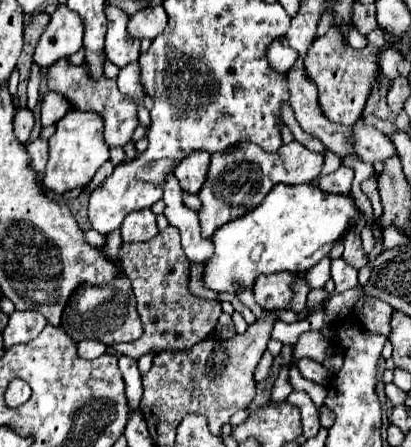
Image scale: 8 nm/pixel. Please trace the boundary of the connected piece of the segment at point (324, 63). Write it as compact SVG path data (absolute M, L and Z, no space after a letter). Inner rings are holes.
M332 26L324 36L316 38L308 50L308 56L304 62L306 72L318 86L320 108L330 122L336 122L342 126L356 124L356 120L364 112L366 100L368 100L374 84L378 84L380 52L386 46L392 46L392 40L390 40L390 34L380 26L374 32L370 32L370 36L366 36L366 38L368 38L368 46L362 50L354 50L344 42L340 28Z

